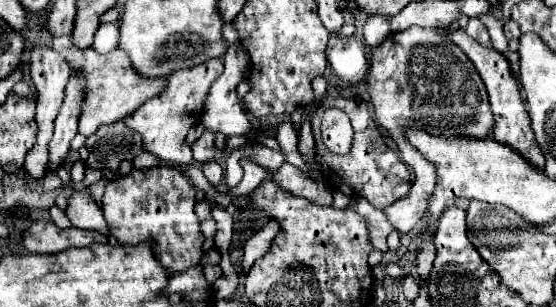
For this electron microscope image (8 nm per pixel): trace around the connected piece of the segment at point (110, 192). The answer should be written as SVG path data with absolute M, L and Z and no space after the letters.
M143 168L133 174L109 182L103 194L103 214L119 244L153 242L155 258L167 272L185 272L197 266L203 256L203 234L195 214L197 190L191 180L175 168Z

